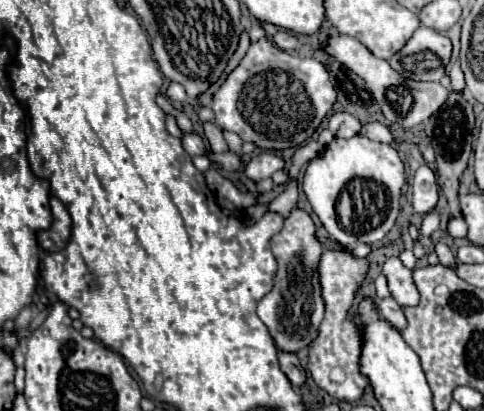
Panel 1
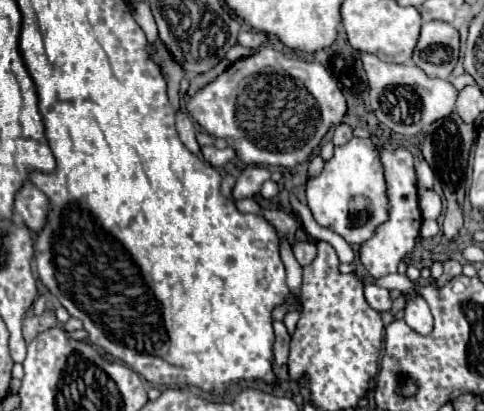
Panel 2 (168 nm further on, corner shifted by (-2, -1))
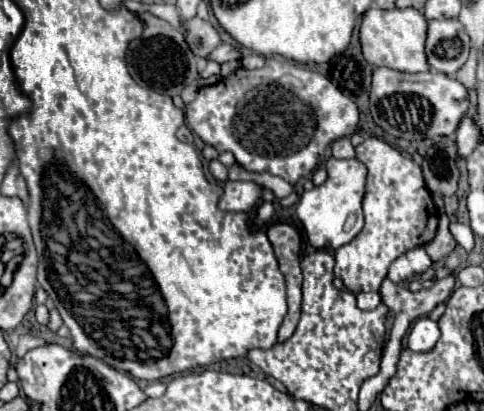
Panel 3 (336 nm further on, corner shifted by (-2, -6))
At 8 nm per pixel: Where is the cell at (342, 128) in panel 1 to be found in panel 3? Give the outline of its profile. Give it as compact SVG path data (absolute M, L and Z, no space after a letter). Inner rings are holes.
M340 138L332 144L332 156L334 158L354 158L354 146L348 138Z

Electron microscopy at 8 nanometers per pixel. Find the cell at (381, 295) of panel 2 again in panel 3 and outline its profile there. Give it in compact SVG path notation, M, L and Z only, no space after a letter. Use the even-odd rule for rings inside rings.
M360 292L356 298L358 298L358 308L360 310L374 310L380 304L380 294L378 292Z

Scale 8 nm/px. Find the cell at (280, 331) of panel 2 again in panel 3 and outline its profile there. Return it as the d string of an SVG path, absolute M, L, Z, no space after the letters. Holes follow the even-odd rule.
M272 224L266 228L266 236L272 242L280 272L284 274L286 286L288 286L288 314L278 332L278 342L284 342L294 334L296 324L300 320L300 300L302 300L302 288L300 288L302 270L300 270L300 258L298 258L300 236L296 228L292 228L290 224Z

